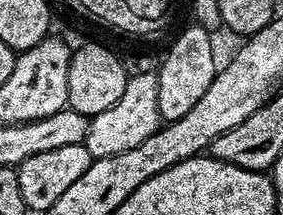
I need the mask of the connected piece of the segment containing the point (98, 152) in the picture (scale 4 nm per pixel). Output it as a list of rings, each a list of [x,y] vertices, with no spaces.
[[[140,73],[129,77],[123,87],[123,95],[115,99],[107,111],[99,111],[99,115],[89,118],[89,130],[85,146],[94,159],[123,155],[123,151],[131,151],[131,147],[139,147],[139,143],[151,139],[163,122],[159,111],[159,79],[156,73]]]

